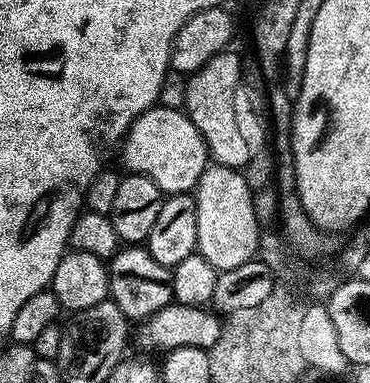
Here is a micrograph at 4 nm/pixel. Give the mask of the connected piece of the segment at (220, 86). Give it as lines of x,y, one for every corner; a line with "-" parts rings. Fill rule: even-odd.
225,50
216,55
202,69
188,76
186,101
183,110
194,121
194,129
202,133
208,146
208,154
213,164
221,167
244,169
251,161
249,146
246,145
242,133
238,130
237,118
234,113
234,91
240,84
242,60
232,52

